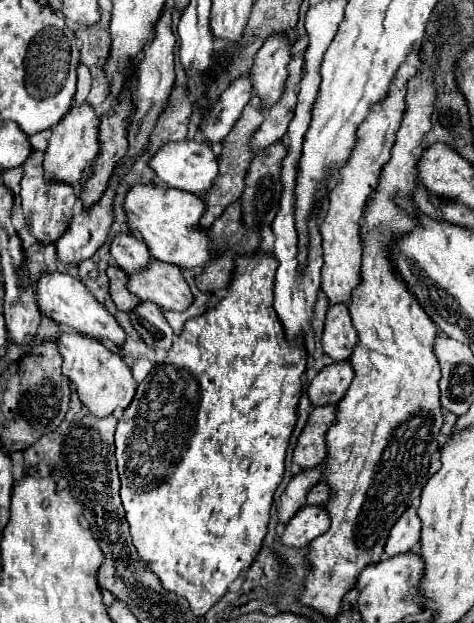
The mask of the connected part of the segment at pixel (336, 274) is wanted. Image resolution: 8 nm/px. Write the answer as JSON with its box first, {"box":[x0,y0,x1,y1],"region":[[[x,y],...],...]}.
{"box":[321,61,417,303],"region":[[[407,61],[399,67],[399,75],[395,75],[395,83],[391,85],[391,95],[375,105],[375,111],[367,117],[367,123],[359,127],[359,147],[355,155],[347,161],[347,167],[341,171],[341,181],[335,189],[329,191],[329,211],[321,223],[323,237],[323,269],[321,269],[321,289],[327,293],[329,303],[343,303],[351,299],[351,291],[359,285],[361,275],[361,237],[359,237],[359,221],[363,215],[363,207],[377,187],[383,165],[389,161],[391,147],[395,143],[395,133],[401,125],[401,117],[405,111],[405,85],[415,75],[417,63]]]}

